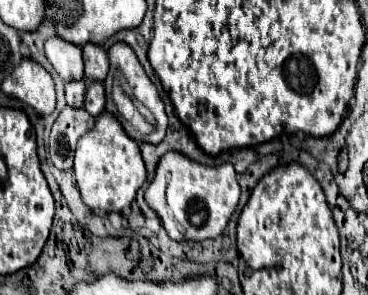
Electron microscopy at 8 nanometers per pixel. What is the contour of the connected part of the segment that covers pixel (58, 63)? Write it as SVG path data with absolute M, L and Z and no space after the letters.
M53 36L45 42L45 56L65 82L83 80L83 60L81 48L77 44Z

